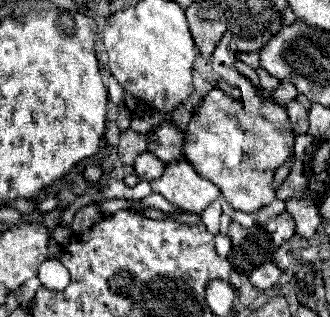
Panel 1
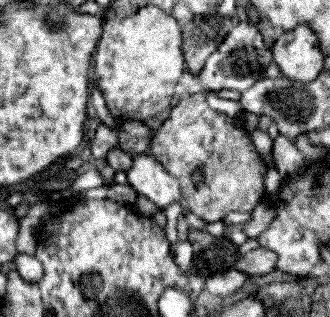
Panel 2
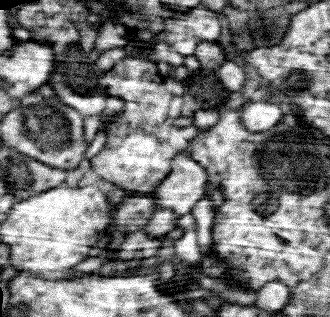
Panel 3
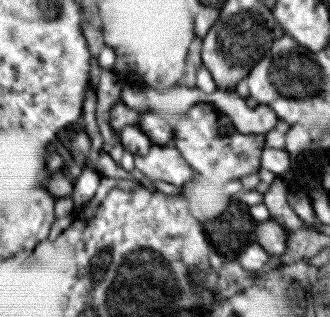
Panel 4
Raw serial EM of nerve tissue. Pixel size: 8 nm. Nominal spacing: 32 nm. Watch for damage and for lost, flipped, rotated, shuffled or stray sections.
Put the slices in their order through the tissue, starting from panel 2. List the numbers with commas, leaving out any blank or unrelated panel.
2, 3, 1, 4

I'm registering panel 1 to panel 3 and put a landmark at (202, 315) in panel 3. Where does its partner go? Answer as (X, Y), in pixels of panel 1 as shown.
(36, 208)

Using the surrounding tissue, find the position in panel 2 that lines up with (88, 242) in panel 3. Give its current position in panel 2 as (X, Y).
(119, 98)

